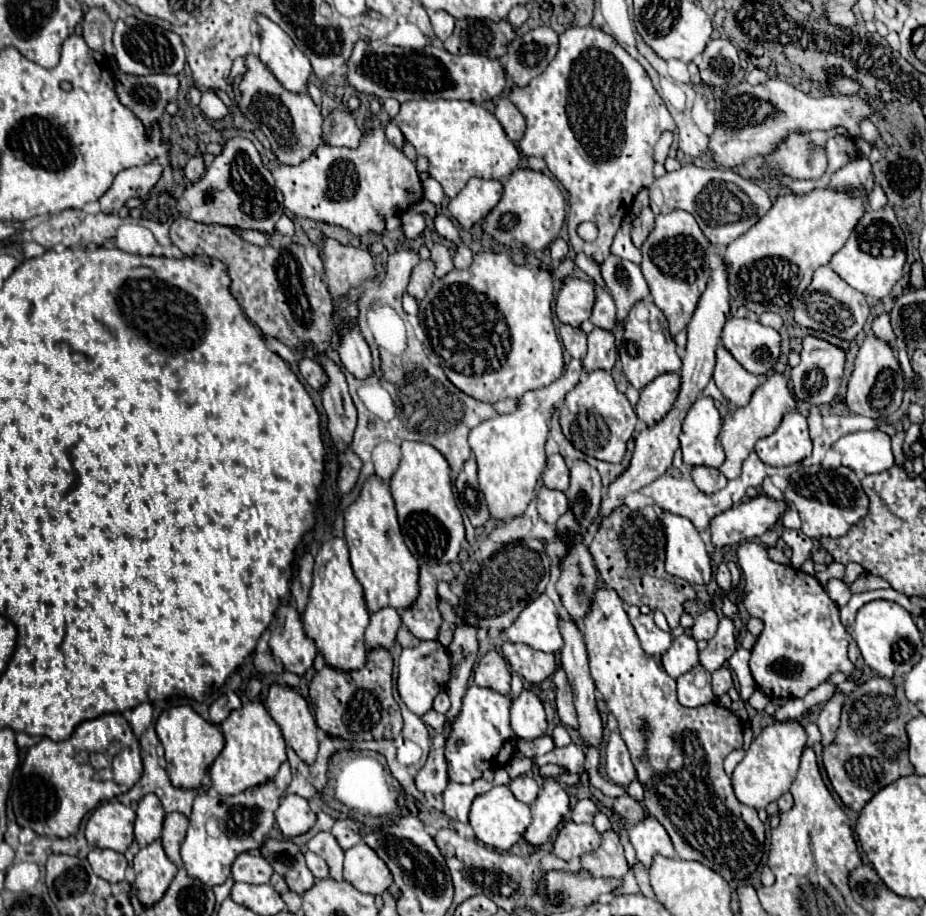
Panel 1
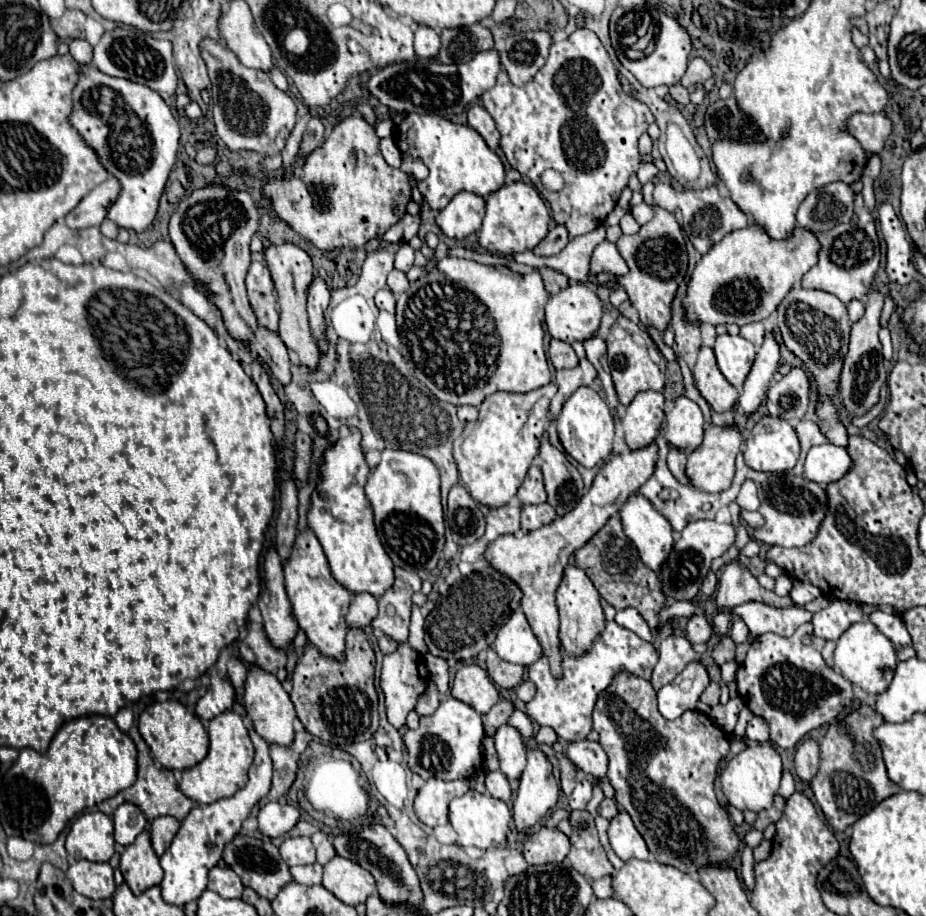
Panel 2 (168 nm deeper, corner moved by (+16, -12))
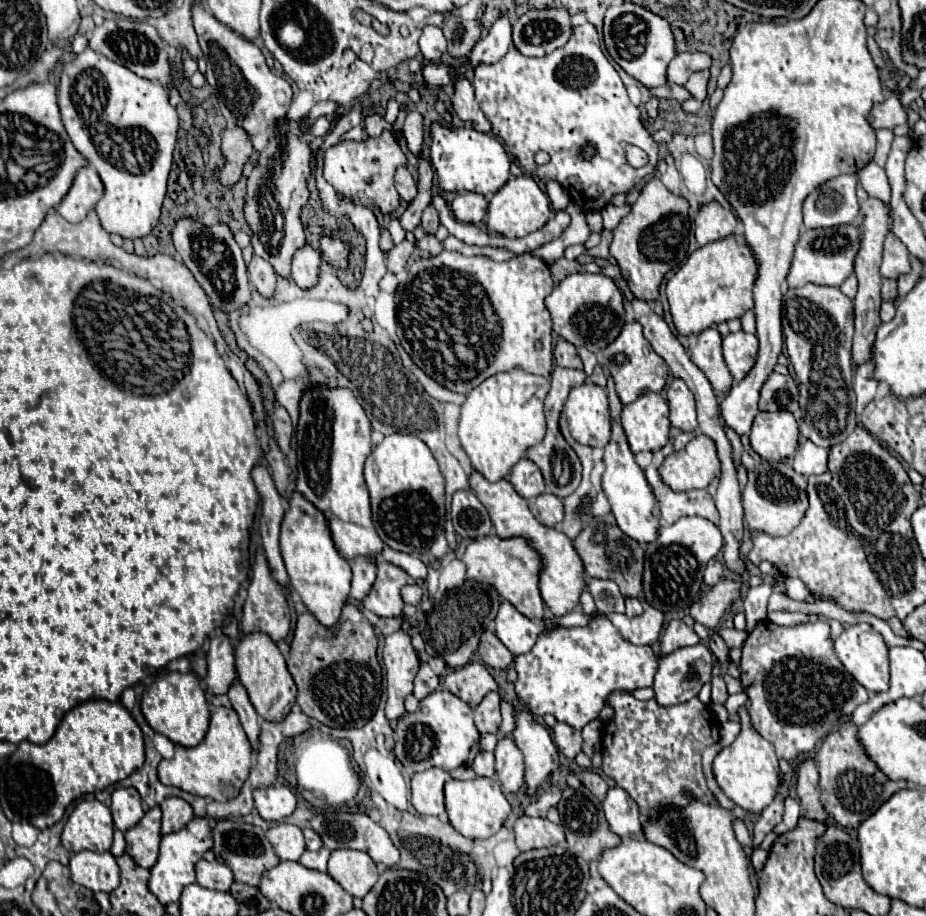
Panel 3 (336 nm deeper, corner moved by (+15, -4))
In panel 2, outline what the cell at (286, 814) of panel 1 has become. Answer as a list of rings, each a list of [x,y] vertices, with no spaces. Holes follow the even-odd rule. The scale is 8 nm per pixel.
[[[268,802],[258,812],[258,830],[264,836],[278,838],[290,832],[296,826],[298,818],[300,814],[294,806],[286,802]]]

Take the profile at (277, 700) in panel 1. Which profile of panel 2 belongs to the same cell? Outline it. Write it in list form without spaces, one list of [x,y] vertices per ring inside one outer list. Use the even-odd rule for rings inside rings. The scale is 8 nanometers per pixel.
[[[250,666],[248,668],[248,676],[244,682],[244,708],[248,718],[252,720],[254,730],[268,742],[268,744],[280,744],[280,746],[288,746],[294,740],[294,718],[296,718],[296,710],[294,704],[288,696],[288,692],[282,688],[280,680],[276,678],[276,674],[262,670],[260,666]]]

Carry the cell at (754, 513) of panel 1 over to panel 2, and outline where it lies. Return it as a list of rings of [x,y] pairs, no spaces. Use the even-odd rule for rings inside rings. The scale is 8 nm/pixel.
[[[698,520],[688,524],[680,538],[674,542],[674,548],[666,560],[666,564],[660,570],[660,582],[662,582],[662,592],[668,598],[668,602],[674,600],[692,600],[706,574],[710,572],[710,564],[714,558],[720,558],[732,544],[734,544],[736,530],[732,524],[718,524],[714,520]]]

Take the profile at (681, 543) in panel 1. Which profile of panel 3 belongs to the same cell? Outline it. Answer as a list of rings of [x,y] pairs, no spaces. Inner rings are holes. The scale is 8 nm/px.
[[[605,368],[605,376],[607,376],[607,394],[609,394],[609,406],[611,406],[611,418],[613,418],[613,436],[609,440],[609,444],[605,446],[605,474],[603,474],[603,492],[611,504],[611,510],[617,518],[617,524],[619,528],[631,536],[633,540],[637,540],[639,544],[649,544],[653,540],[657,540],[657,532],[659,532],[659,518],[657,514],[653,512],[655,510],[655,496],[653,496],[653,490],[649,488],[647,480],[645,480],[645,474],[643,470],[635,464],[633,460],[633,452],[627,444],[627,436],[621,428],[621,420],[619,420],[619,414],[621,414],[621,400],[615,392],[615,384],[613,384],[613,378],[611,378],[611,372]]]

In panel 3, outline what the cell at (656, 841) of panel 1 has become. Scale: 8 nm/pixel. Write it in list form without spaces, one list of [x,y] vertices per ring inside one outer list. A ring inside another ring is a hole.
[[[619,786],[611,788],[607,798],[603,800],[605,818],[609,822],[609,828],[619,838],[625,836],[643,836],[643,826],[639,820],[639,808],[635,800]]]

